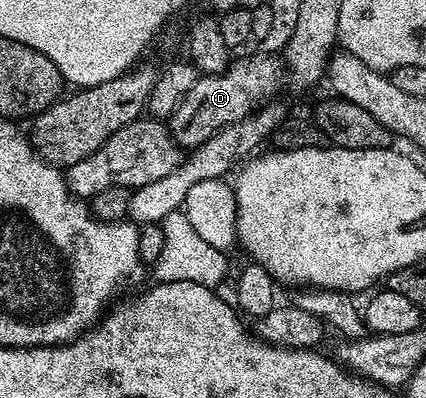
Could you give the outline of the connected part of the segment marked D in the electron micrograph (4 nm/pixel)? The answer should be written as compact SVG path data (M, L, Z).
M258 56L232 61L219 74L205 74L193 84L192 90L169 119L169 129L176 142L183 148L199 146L221 128L249 117L251 113L270 103L283 86L285 62L279 56Z

